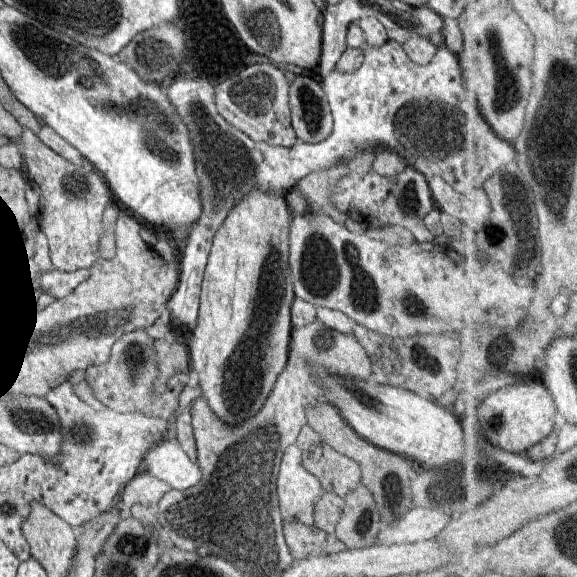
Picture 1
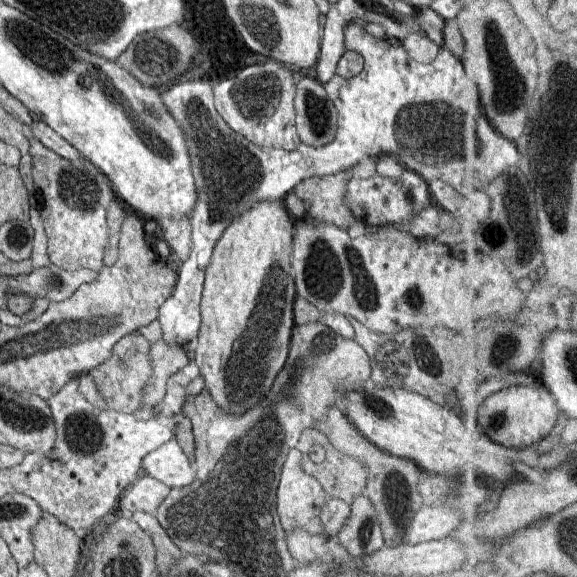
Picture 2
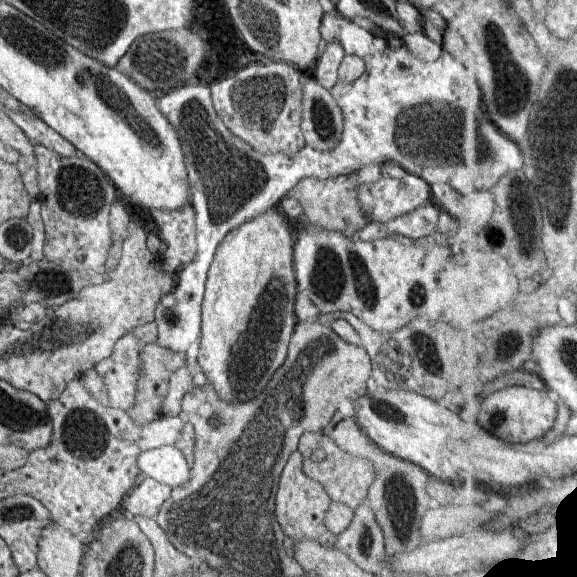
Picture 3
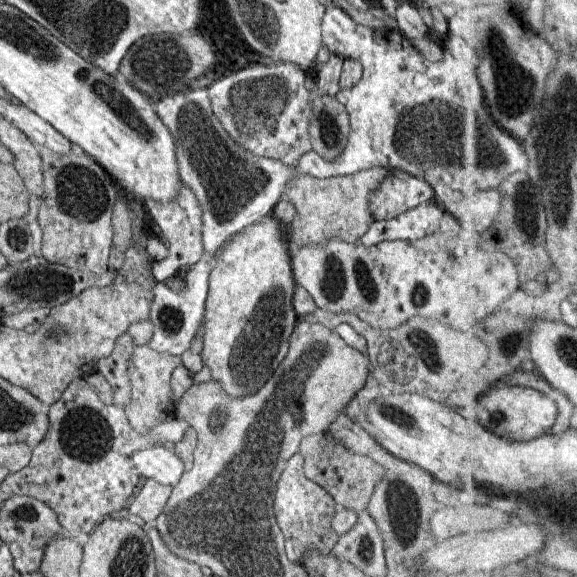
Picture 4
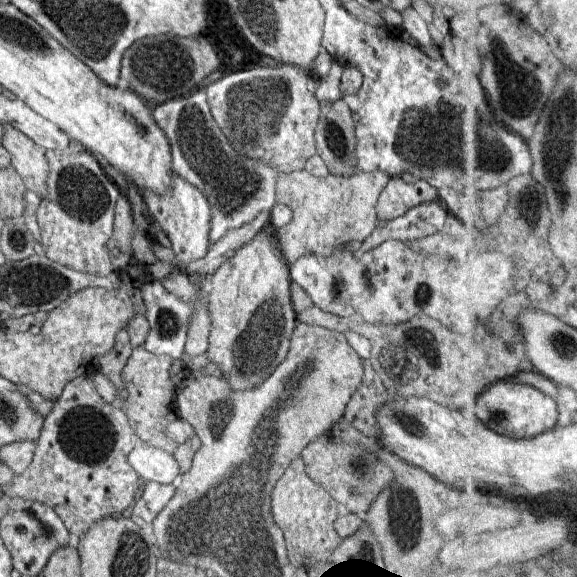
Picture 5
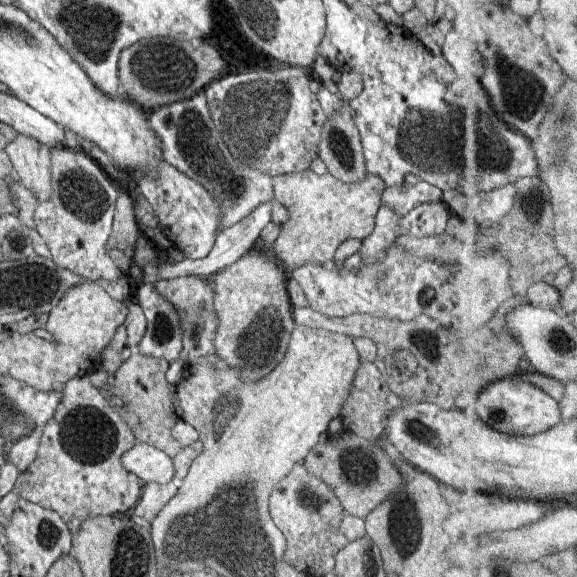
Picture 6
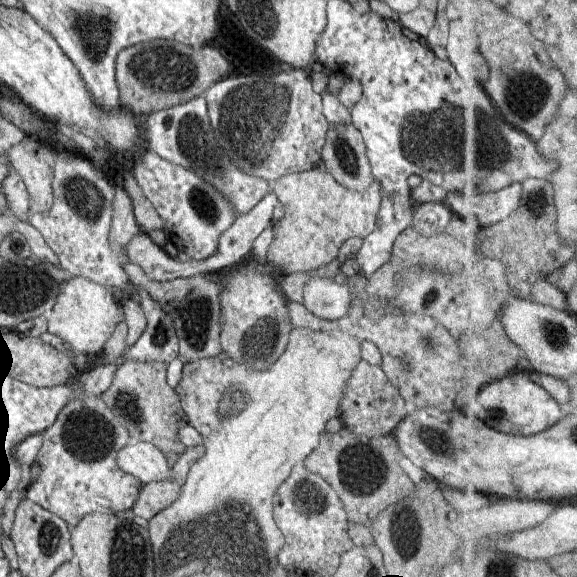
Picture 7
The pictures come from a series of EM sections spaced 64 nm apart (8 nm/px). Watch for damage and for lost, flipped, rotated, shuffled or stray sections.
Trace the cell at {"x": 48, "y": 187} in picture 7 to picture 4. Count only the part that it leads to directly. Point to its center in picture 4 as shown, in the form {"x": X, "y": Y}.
{"x": 27, "y": 160}

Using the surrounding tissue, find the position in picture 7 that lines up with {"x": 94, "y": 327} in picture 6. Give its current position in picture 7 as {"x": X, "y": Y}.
{"x": 94, "y": 327}

